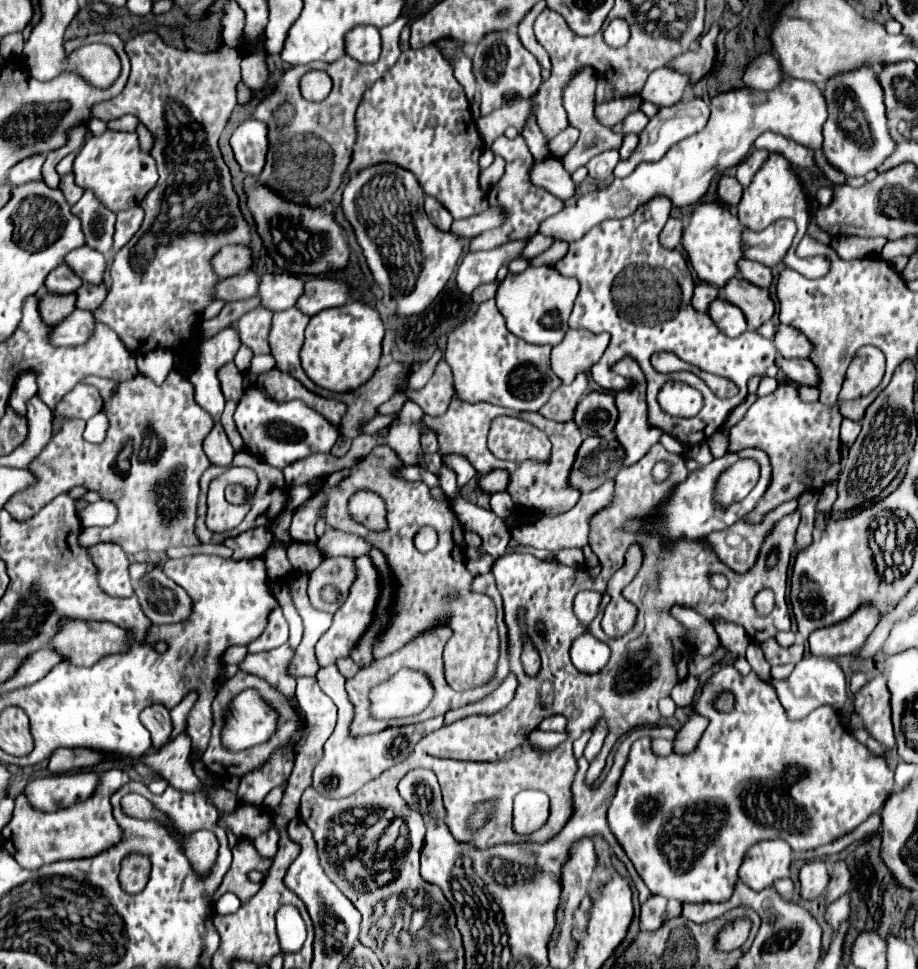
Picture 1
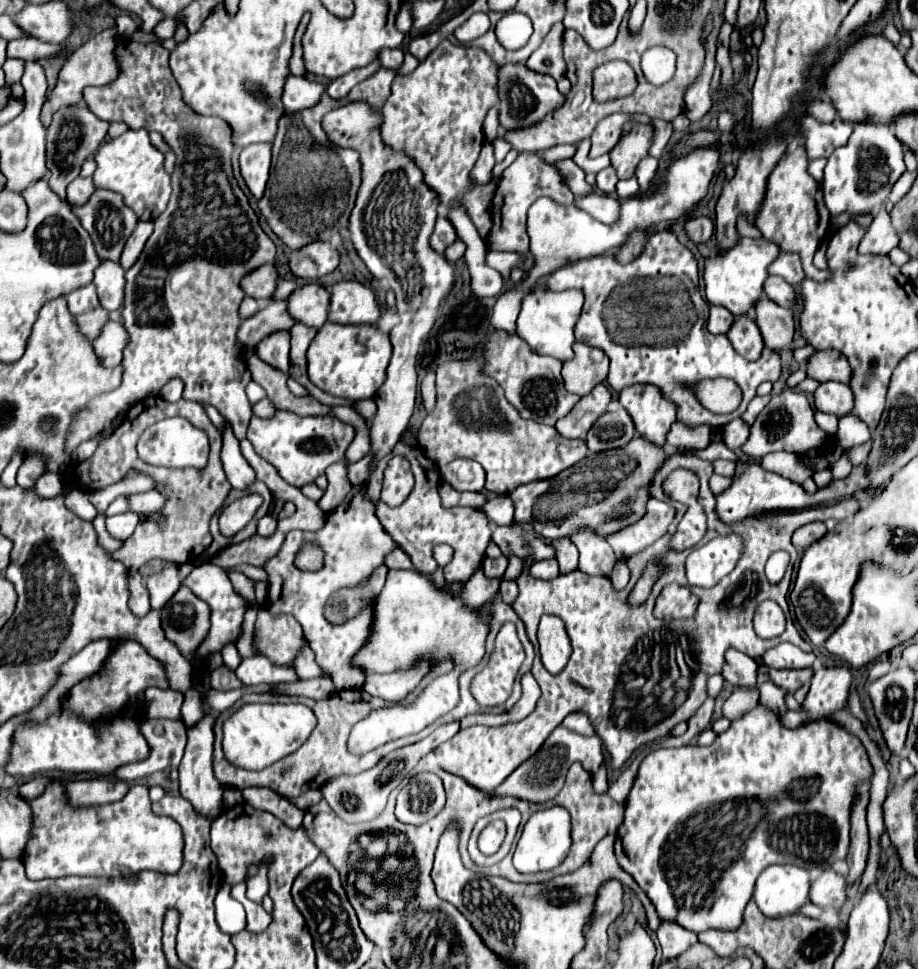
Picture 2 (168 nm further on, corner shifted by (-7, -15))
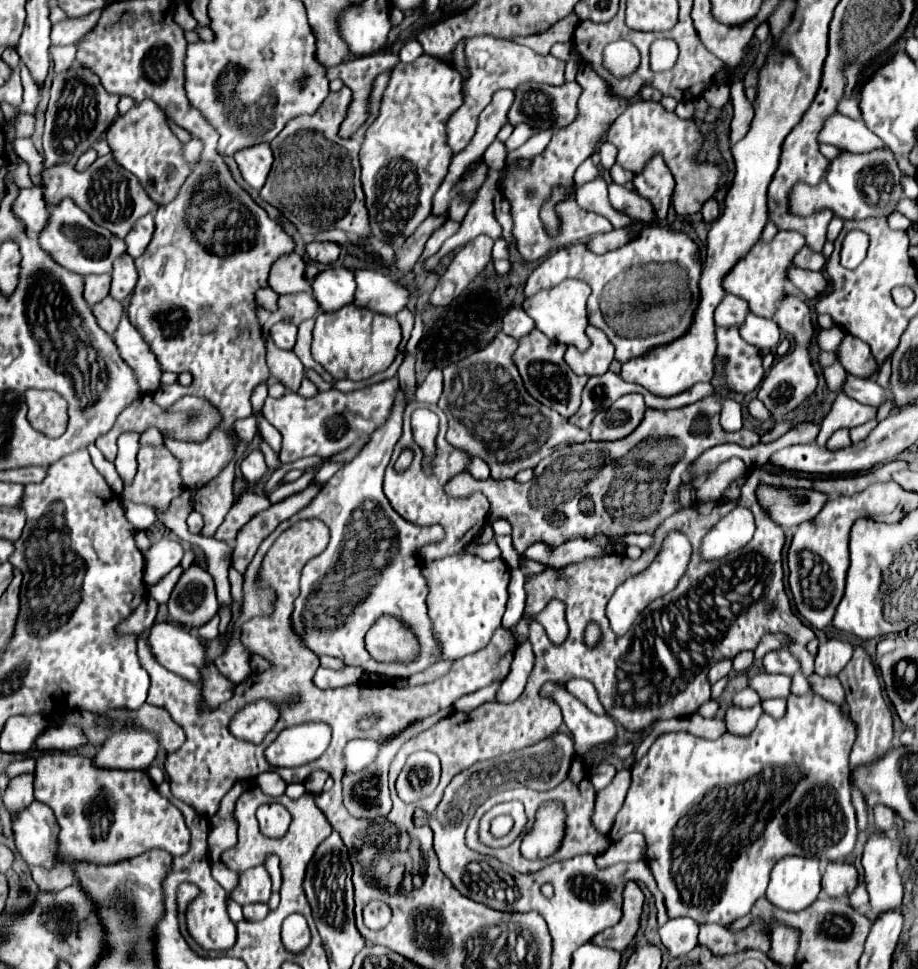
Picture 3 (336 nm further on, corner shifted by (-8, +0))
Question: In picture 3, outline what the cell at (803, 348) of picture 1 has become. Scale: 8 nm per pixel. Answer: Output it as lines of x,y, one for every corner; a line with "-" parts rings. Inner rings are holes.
843,336
839,348
837,348
839,364
845,368
845,372
861,378
869,378
875,372
875,360
871,356
871,350
865,342
853,336

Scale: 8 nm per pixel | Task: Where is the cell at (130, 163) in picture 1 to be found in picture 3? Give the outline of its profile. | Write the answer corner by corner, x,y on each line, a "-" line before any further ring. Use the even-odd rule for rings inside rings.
143,100
141,104
135,104
127,114
117,116
117,120
107,130
107,144
111,148
113,160
135,174
147,196
157,204
169,204
189,176
191,168
179,154
181,142
169,130
161,108
151,100

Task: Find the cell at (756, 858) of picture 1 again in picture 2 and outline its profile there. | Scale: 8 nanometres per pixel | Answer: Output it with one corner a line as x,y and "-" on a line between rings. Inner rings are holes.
796,865
766,867
756,881
754,901
766,917
782,917
798,913
808,901
810,875

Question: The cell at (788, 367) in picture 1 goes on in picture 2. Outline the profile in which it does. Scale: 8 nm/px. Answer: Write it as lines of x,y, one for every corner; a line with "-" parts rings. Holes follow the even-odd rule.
822,383
816,393
816,409
822,413
832,413
836,417
848,415
854,409
854,393
850,385
844,383

